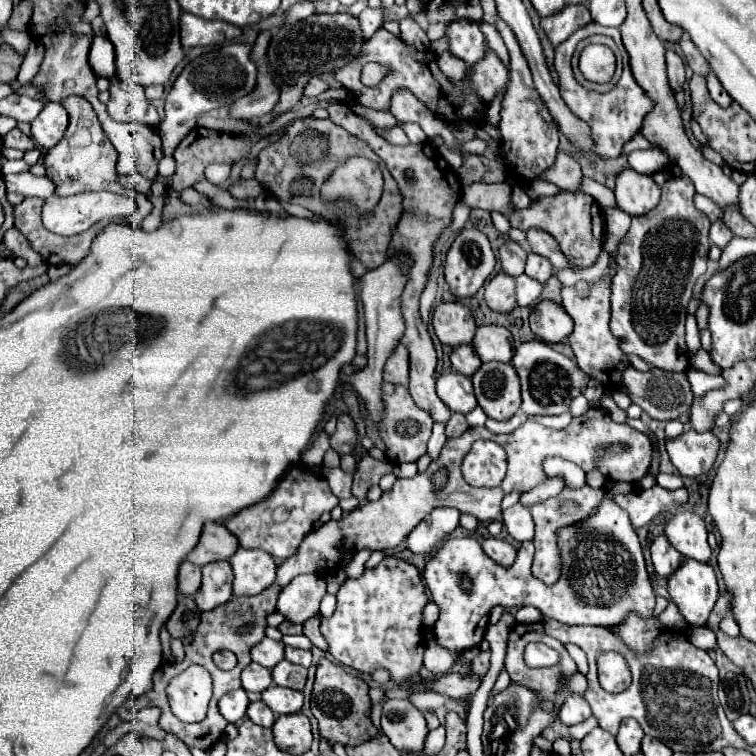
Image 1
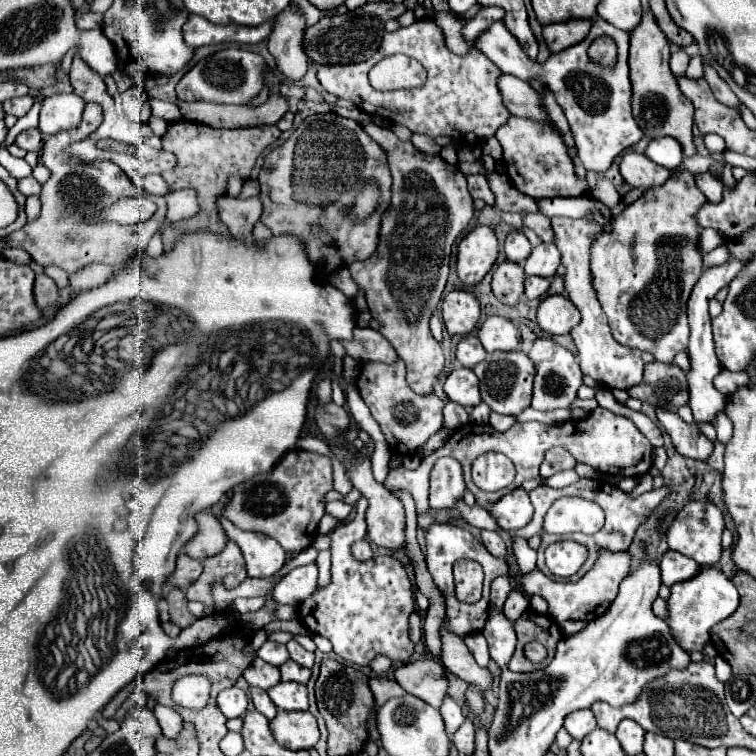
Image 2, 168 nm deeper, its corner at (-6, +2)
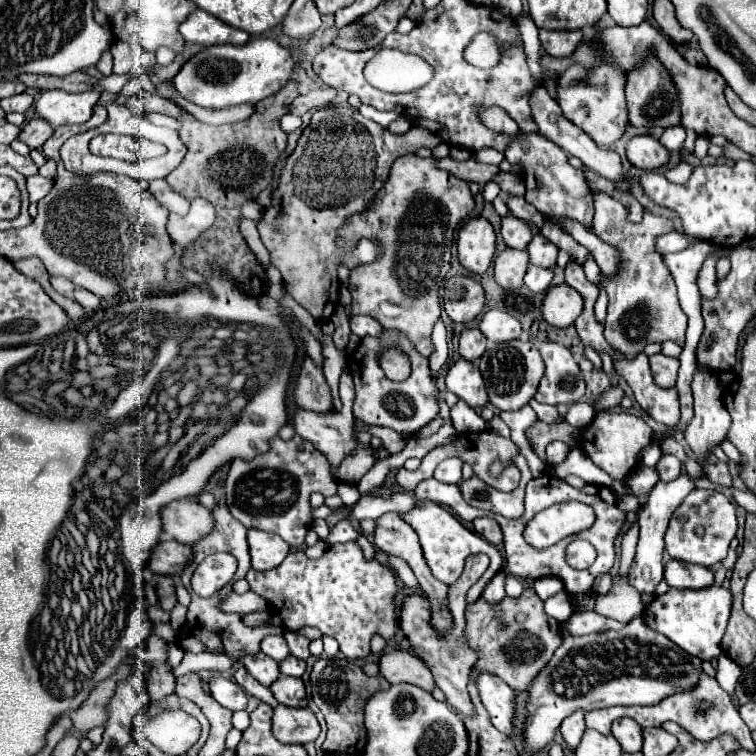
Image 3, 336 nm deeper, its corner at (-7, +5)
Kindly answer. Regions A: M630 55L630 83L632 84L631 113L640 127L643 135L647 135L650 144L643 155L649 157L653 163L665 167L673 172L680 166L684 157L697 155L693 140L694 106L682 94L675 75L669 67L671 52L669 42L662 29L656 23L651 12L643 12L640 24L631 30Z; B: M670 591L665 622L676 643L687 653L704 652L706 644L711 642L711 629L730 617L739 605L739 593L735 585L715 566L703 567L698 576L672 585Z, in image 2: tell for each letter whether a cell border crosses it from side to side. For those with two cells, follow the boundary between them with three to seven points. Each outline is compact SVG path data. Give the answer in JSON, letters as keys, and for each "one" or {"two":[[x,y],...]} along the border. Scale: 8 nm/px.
{"A":{"two":[[650,140],[658,136],[673,136],[681,144],[685,156]]},"B":"one"}

